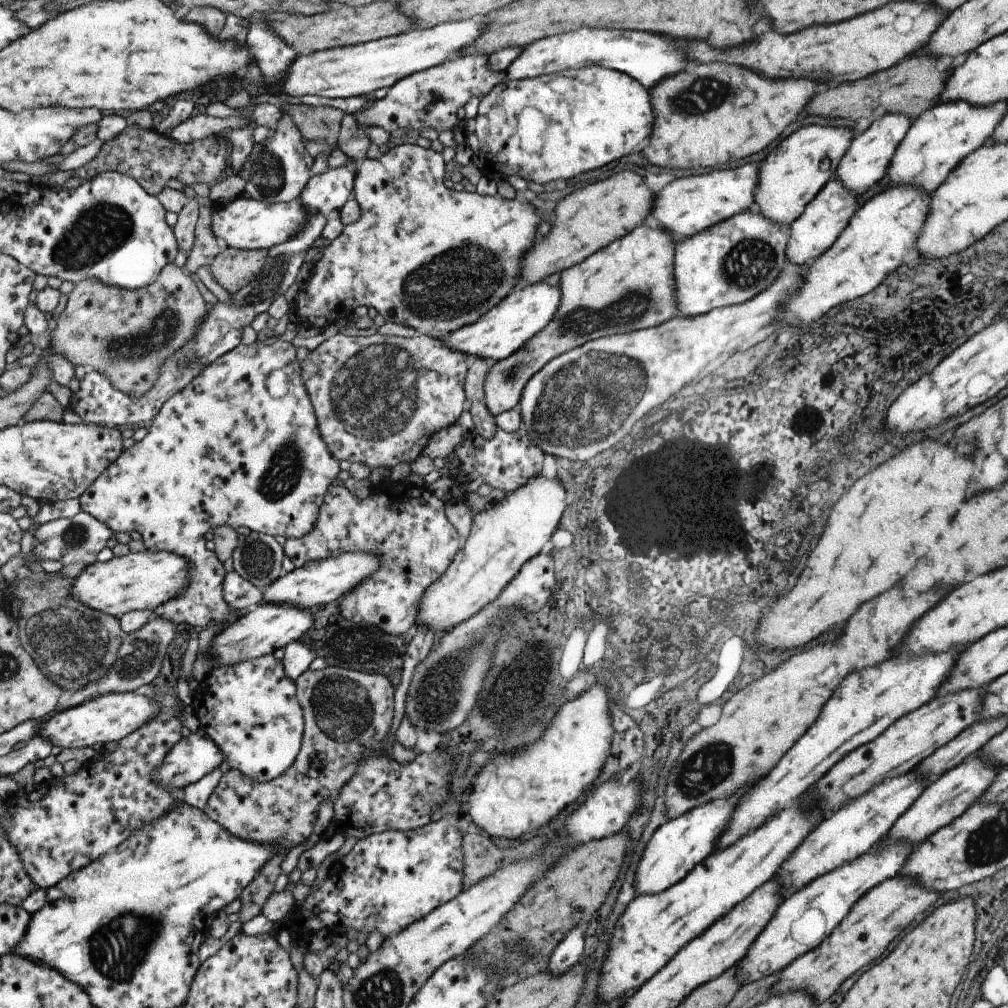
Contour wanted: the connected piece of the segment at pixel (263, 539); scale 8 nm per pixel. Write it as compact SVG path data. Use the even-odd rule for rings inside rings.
M251 532L247 537L240 537L236 550L232 553L233 569L244 578L251 582L261 591L270 586L278 577L280 577L281 562L285 554L283 546L280 545L273 536Z

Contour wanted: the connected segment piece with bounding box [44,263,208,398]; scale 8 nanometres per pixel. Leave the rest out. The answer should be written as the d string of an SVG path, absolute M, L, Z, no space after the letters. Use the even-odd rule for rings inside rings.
M169 263L157 279L139 290L124 290L88 279L74 286L68 304L57 318L52 344L44 354L62 354L72 365L104 372L116 390L144 396L158 380L158 368L168 356L192 340L208 314L192 276Z

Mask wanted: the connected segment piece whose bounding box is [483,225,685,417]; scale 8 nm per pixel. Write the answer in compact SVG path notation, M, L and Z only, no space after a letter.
M638 225L626 236L611 242L597 253L580 261L578 265L562 272L561 282L558 286L561 299L555 317L539 334L534 335L527 343L524 343L522 348L495 362L490 371L486 373L483 384L484 402L490 414L496 417L506 410L518 407L523 388L531 376L534 376L547 362L558 355L600 337L655 327L674 317L685 316L677 307L677 298L675 297L672 267L675 250L672 250L672 241L676 242L676 240L672 234L661 227L649 228Z

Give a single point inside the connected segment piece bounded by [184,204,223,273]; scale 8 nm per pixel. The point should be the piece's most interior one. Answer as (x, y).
(206, 247)

